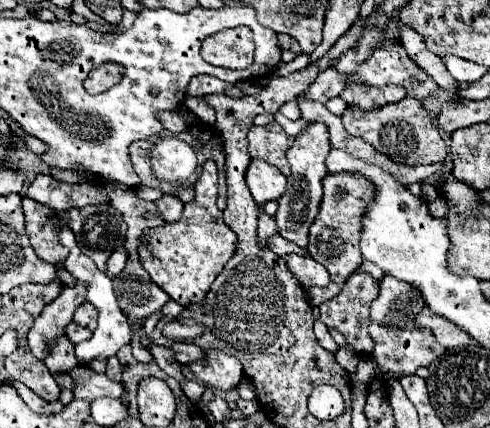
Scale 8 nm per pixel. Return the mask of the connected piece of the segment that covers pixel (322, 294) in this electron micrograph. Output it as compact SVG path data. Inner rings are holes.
M330 282L330 286L326 286L326 288L308 288L306 294L308 294L308 300L310 300L314 306L320 306L322 302L334 298L340 290L342 290L342 284Z

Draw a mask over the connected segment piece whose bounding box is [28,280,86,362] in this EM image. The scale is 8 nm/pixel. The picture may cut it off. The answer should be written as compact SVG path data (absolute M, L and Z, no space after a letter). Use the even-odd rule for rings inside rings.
M78 280L74 288L64 288L56 300L46 304L42 314L34 320L32 330L28 332L28 346L36 360L44 362L54 340L64 336L66 326L72 322L74 310L84 304L86 300L86 286Z

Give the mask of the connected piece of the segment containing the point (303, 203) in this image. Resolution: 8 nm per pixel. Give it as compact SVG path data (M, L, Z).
M308 122L306 130L302 130L302 134L296 136L294 144L288 150L288 162L290 162L292 174L288 176L286 194L278 200L276 222L280 228L280 236L298 246L308 246L308 228L318 214L318 204L322 198L322 178L328 174L326 156L330 150L332 150L330 134L324 122Z

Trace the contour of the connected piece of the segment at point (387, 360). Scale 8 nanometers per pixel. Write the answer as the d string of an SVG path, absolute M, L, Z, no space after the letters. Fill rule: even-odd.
M388 274L382 278L380 296L372 304L372 322L368 330L374 340L372 356L378 368L384 370L388 378L400 378L406 374L414 374L420 366L430 366L438 356L442 356L442 352L446 352L446 348L436 342L434 334L428 328L412 326L416 314L422 308L424 308L424 300L416 288ZM396 324L404 324L404 326L396 326Z

